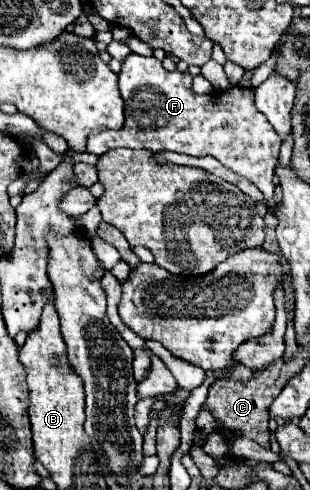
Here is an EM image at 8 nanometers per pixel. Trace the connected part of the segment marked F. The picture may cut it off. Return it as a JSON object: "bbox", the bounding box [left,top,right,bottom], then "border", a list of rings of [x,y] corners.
{"bbox":[85,54,281,200],"border":[[[129,54],[127,60],[123,62],[121,74],[119,74],[119,92],[123,94],[125,100],[125,124],[121,130],[101,130],[93,132],[87,138],[85,152],[93,154],[105,154],[111,148],[125,146],[125,148],[147,148],[153,152],[181,152],[189,156],[213,156],[217,158],[223,166],[233,170],[235,174],[247,178],[253,182],[265,196],[267,200],[273,200],[273,176],[275,176],[275,166],[279,158],[279,146],[281,138],[275,132],[275,128],[269,124],[269,120],[255,108],[253,104],[253,90],[235,86],[229,94],[223,92],[211,92],[205,96],[197,96],[191,92],[191,74],[189,72],[167,72],[163,64],[157,58],[145,58],[139,54]]]}

